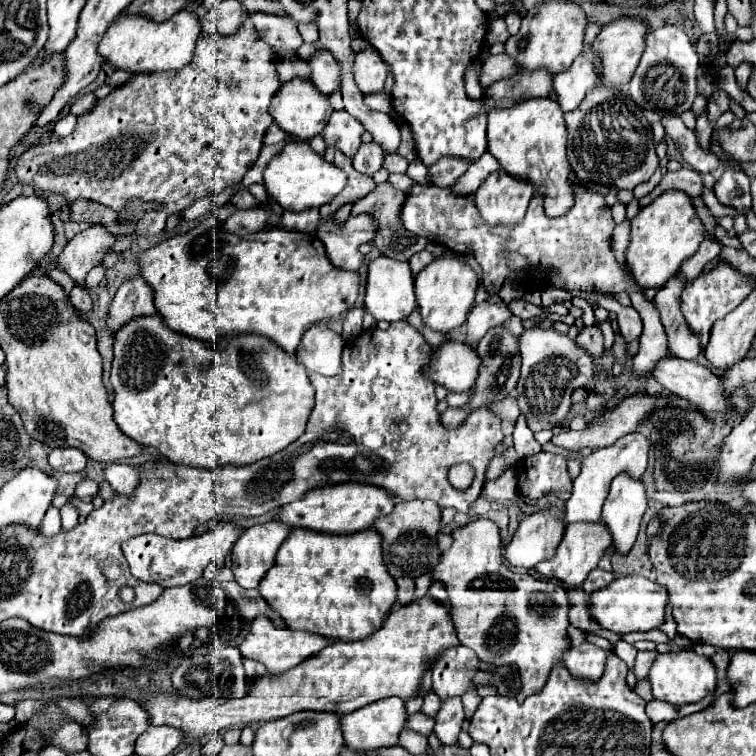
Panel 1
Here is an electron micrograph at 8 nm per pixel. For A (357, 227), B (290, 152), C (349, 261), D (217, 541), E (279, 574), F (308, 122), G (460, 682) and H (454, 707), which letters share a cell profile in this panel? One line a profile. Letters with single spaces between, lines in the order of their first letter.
A C
B
D
E
F
G
H

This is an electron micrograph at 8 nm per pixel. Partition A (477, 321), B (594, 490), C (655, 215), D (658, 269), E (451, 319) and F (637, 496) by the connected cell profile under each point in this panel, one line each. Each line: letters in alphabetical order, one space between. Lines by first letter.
A
B
C D
E
F

